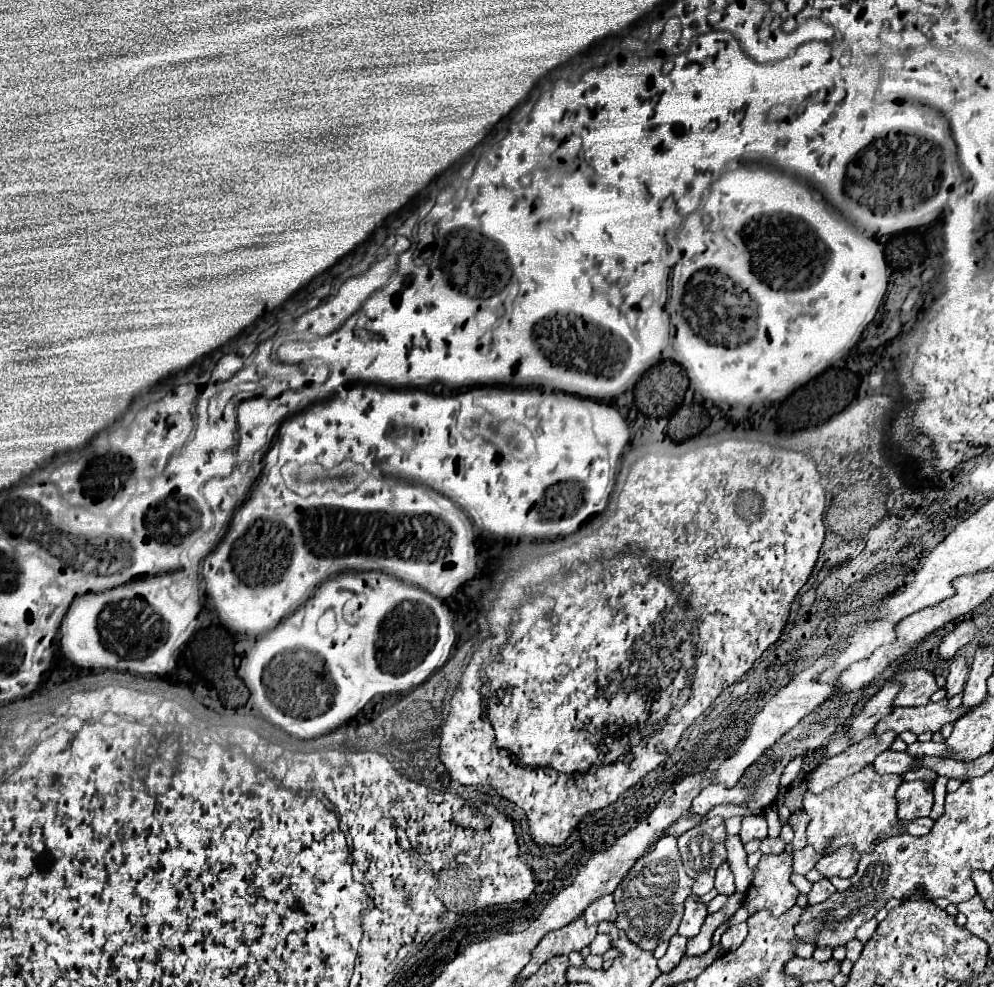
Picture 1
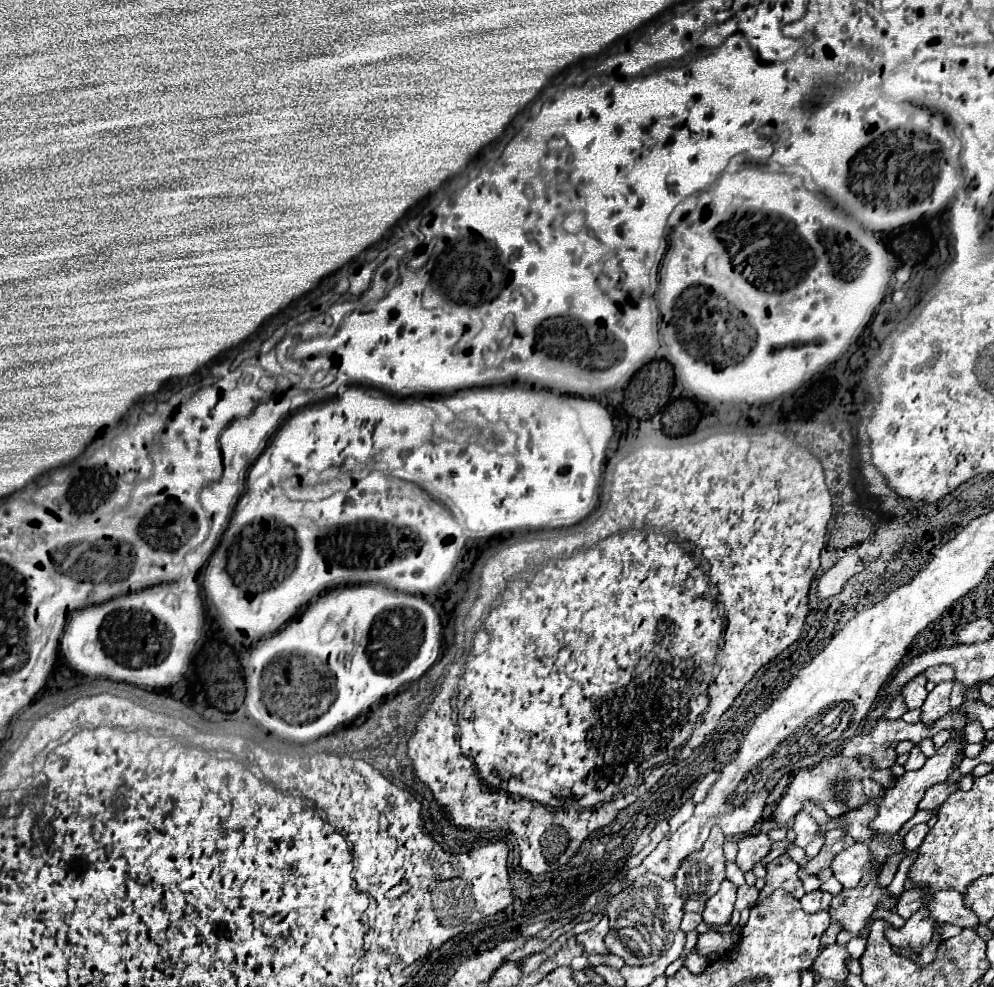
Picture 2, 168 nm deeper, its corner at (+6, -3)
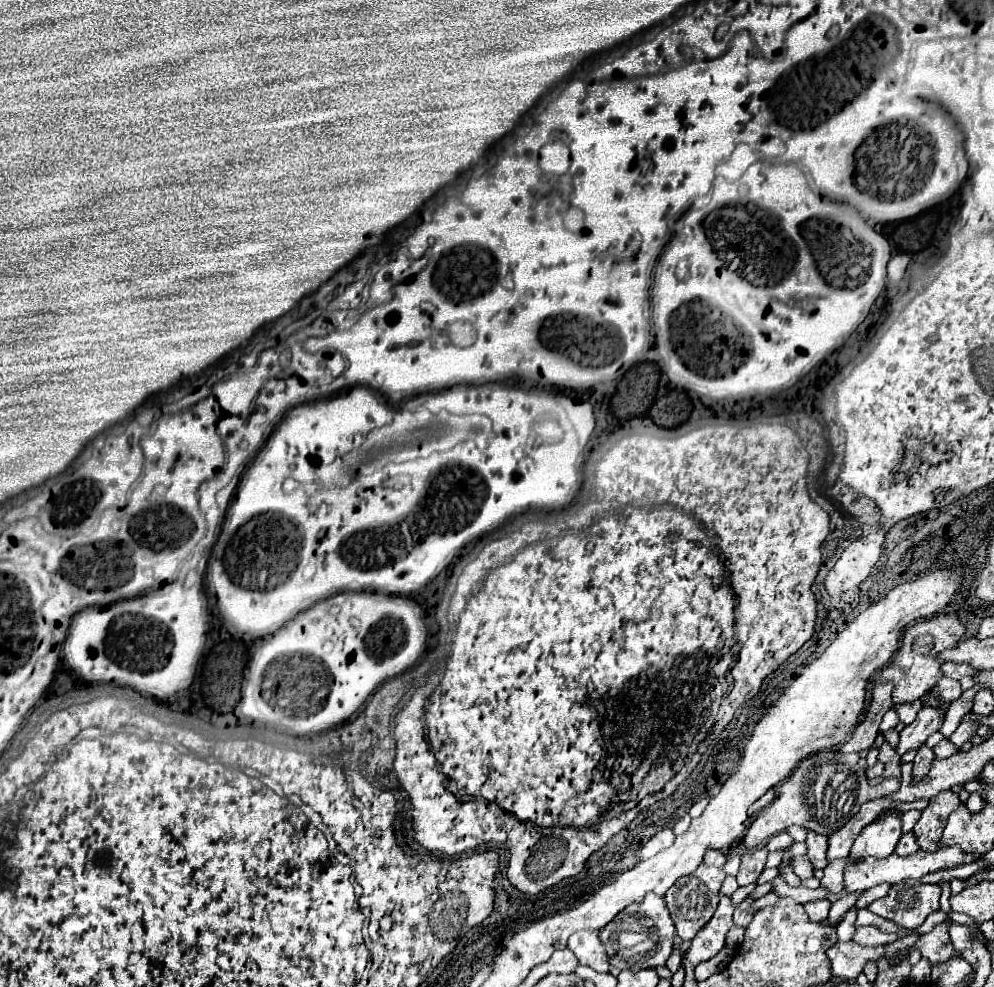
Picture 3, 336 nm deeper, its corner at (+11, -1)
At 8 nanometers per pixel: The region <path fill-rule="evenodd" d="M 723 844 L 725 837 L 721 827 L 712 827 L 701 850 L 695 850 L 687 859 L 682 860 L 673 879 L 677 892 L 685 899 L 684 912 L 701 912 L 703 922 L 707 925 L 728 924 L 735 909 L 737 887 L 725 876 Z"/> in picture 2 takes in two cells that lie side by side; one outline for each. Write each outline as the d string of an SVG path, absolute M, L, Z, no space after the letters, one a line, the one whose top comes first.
M712 827L701 850L692 852L692 855L688 855L687 859L682 860L677 868L673 881L677 892L685 899L684 912L703 912L705 902L718 892L721 881L726 879L723 844L725 844L725 837L724 833L721 832L721 827Z
M730 880L721 881L718 892L705 902L704 911L701 912L703 922L707 925L728 924L735 909L736 892L737 887Z

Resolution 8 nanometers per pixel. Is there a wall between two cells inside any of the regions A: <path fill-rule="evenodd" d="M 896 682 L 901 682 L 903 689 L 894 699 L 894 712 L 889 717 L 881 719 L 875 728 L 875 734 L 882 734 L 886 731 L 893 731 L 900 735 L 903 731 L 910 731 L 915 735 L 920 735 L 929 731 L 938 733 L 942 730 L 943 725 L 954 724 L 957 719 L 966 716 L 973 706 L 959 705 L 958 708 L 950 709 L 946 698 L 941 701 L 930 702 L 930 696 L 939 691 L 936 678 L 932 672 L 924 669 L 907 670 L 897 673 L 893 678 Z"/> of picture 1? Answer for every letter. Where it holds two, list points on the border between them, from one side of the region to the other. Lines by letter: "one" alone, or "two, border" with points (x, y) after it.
A: two, border (929, 702), (924, 705), (895, 706)

